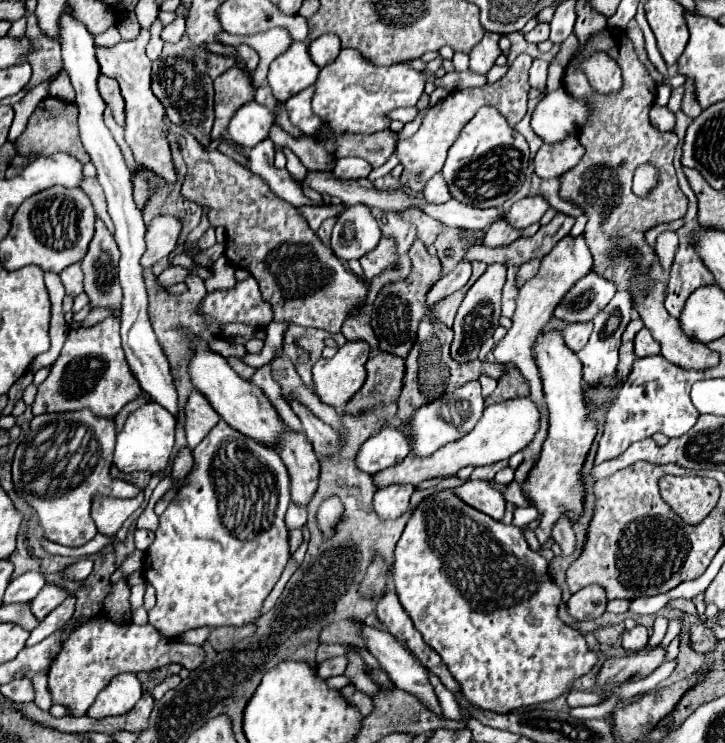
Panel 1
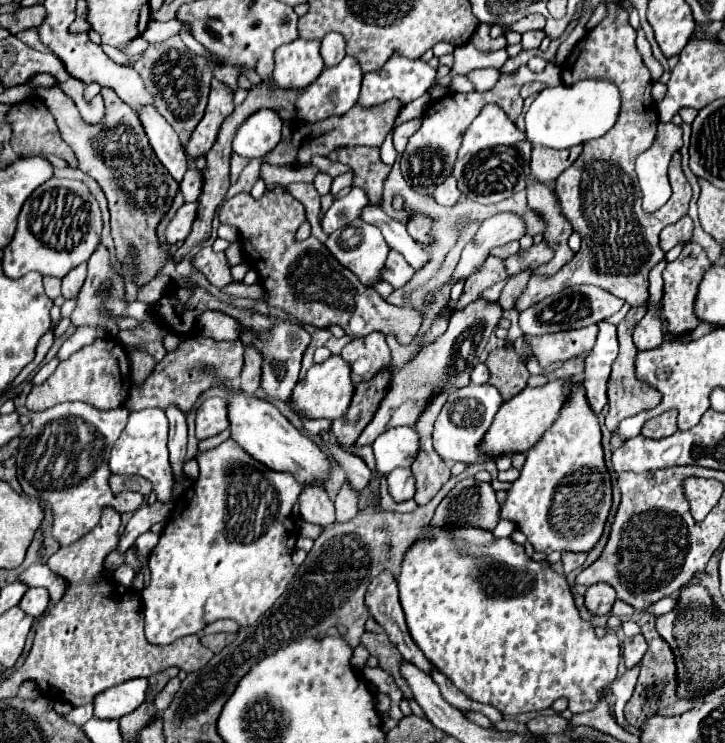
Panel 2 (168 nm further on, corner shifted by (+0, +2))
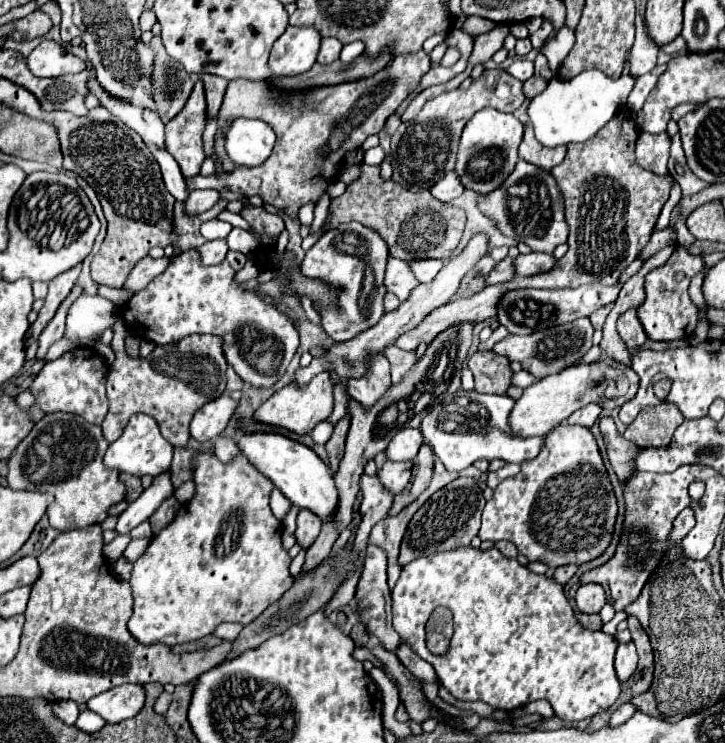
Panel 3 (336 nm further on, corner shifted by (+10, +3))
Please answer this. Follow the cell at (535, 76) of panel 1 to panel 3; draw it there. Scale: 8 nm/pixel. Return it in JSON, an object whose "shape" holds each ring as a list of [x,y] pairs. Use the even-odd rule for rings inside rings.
{"shape":[[[516,59],[516,61],[514,61],[512,65],[508,65],[504,71],[510,73],[512,77],[520,79],[520,81],[526,81],[526,79],[530,79],[530,77],[534,75],[534,63],[530,63],[530,61],[526,61],[526,59]]]}

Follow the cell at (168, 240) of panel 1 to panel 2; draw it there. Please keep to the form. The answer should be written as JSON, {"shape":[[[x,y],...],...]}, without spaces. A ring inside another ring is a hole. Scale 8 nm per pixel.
{"shape":[[[196,202],[194,204],[182,204],[178,208],[178,212],[174,214],[174,218],[170,220],[170,224],[164,230],[164,236],[166,236],[166,244],[168,246],[186,240],[186,236],[190,234],[192,222],[196,218],[196,208],[198,208]]]}

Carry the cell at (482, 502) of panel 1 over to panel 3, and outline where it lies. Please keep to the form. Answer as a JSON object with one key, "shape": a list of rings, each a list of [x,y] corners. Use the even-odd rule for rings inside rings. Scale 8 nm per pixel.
{"shape":[[[458,477],[450,485],[436,491],[410,519],[408,531],[404,533],[404,539],[400,545],[398,563],[404,567],[418,557],[436,555],[440,551],[450,551],[450,549],[470,545],[470,541],[476,537],[480,529],[480,515],[482,515],[484,503],[486,499],[482,495],[482,489],[474,479],[468,479],[468,477]]]}

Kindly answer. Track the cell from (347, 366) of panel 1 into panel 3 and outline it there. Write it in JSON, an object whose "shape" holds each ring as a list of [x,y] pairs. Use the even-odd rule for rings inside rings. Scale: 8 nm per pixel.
{"shape":[[[320,373],[318,377],[314,377],[314,381],[310,381],[310,385],[306,385],[306,389],[294,389],[294,385],[286,385],[280,391],[276,391],[266,403],[262,403],[256,409],[254,421],[282,427],[282,429],[288,429],[292,433],[304,435],[304,433],[310,433],[320,421],[328,419],[328,415],[332,413],[332,405],[334,405],[334,401],[332,401],[330,375]]]}

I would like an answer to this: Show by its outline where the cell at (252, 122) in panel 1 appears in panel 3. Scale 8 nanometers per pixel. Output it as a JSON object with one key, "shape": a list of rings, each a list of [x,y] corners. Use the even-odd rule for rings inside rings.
{"shape":[[[236,119],[226,133],[226,151],[236,165],[256,167],[270,157],[274,141],[270,125],[258,119]]]}

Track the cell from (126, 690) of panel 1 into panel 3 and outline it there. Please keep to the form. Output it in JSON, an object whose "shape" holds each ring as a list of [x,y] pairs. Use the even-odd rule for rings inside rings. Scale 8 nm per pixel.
{"shape":[[[122,685],[92,697],[88,709],[102,715],[108,723],[120,723],[138,715],[144,707],[144,687],[142,685]]]}

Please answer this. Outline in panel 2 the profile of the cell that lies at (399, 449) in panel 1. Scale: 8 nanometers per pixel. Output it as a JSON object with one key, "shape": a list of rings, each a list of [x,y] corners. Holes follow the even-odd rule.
{"shape":[[[408,426],[390,428],[376,438],[372,448],[376,472],[386,476],[394,468],[408,468],[412,464],[412,458],[416,458],[418,450],[418,434]]]}

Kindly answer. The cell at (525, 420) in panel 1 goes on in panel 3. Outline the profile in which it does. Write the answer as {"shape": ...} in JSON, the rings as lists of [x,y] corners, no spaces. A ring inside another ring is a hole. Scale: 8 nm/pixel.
{"shape":[[[610,357],[598,359],[590,365],[580,363],[570,369],[564,369],[558,375],[544,377],[536,381],[534,385],[524,389],[524,395],[516,401],[512,413],[510,413],[510,427],[520,437],[534,437],[534,435],[546,435],[554,427],[558,427],[562,421],[566,421],[576,409],[596,403],[602,409],[616,409],[622,407],[626,401],[634,399],[638,391],[638,375],[632,371],[632,367],[622,365]]]}

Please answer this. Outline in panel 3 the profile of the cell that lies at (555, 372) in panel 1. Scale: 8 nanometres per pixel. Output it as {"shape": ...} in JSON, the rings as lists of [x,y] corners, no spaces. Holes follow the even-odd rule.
{"shape":[[[562,423],[558,429],[548,433],[546,445],[536,459],[522,463],[522,471],[518,475],[504,479],[494,489],[492,499],[484,507],[478,537],[492,543],[502,539],[512,541],[516,549],[528,557],[528,561],[542,561],[548,567],[560,567],[568,563],[582,565],[600,557],[608,549],[614,533],[616,515],[618,503],[602,457],[598,453],[596,439],[588,429]]]}

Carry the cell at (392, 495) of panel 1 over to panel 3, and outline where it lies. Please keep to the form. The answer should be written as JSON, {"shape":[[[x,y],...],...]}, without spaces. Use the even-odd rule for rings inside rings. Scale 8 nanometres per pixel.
{"shape":[[[386,461],[382,469],[378,469],[378,479],[382,481],[382,485],[386,485],[386,489],[390,489],[392,493],[400,493],[408,481],[410,481],[410,471],[412,471],[412,461]]]}

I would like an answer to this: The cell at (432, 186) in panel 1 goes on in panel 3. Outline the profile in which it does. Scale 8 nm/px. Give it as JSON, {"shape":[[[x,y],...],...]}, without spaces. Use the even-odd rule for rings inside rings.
{"shape":[[[450,171],[446,173],[446,177],[442,181],[438,181],[432,189],[432,195],[438,199],[438,201],[444,201],[444,203],[450,203],[452,199],[460,197],[462,191],[464,191],[464,185],[460,183],[460,177],[456,171]]]}

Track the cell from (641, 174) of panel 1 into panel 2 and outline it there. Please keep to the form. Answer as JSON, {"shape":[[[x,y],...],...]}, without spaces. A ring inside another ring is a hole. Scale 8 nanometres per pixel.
{"shape":[[[658,122],[658,136],[656,142],[638,156],[636,160],[636,174],[638,184],[642,190],[642,210],[644,212],[656,212],[660,206],[664,206],[670,198],[670,182],[668,182],[668,164],[676,150],[682,146],[682,128],[672,122]]]}

